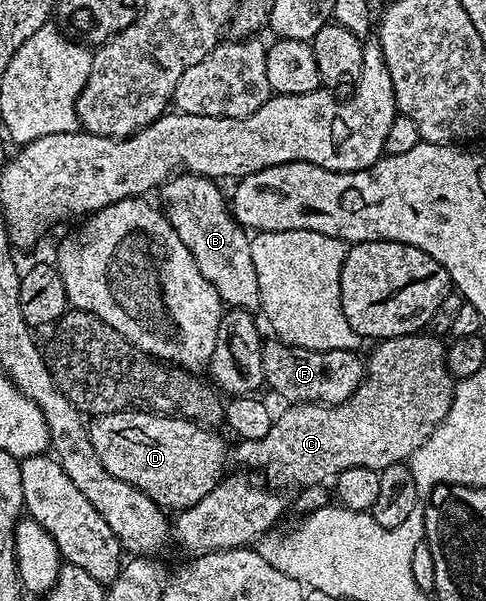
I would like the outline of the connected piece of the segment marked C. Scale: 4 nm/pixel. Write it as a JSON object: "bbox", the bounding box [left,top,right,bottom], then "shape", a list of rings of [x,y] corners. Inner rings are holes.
{"bbox":[233,332,456,488],"shape":[[[420,332],[417,334],[406,334],[405,336],[397,336],[396,338],[385,338],[382,339],[378,343],[379,346],[376,348],[375,351],[371,354],[371,359],[368,357],[365,362],[365,373],[363,376],[363,383],[359,385],[357,388],[357,392],[353,392],[353,396],[350,398],[348,402],[342,402],[341,404],[337,404],[336,406],[323,406],[319,402],[297,402],[291,405],[288,405],[286,408],[287,410],[278,411],[277,417],[275,419],[275,423],[271,425],[269,428],[269,436],[265,436],[261,440],[253,440],[252,442],[243,440],[240,441],[238,444],[239,447],[234,447],[233,450],[233,458],[240,462],[243,466],[248,466],[251,470],[267,470],[267,479],[265,479],[266,485],[271,488],[283,488],[279,486],[299,486],[298,488],[306,488],[309,486],[323,486],[324,484],[330,483],[332,480],[338,478],[341,472],[345,472],[349,468],[369,468],[370,470],[384,470],[385,468],[389,468],[393,464],[397,464],[398,462],[407,462],[413,456],[413,452],[417,452],[417,448],[421,448],[421,444],[425,444],[425,440],[429,440],[429,436],[433,436],[433,432],[435,429],[440,426],[443,421],[445,420],[445,416],[449,412],[449,408],[453,404],[453,396],[455,395],[455,383],[456,379],[452,378],[451,373],[449,372],[449,368],[447,367],[447,347],[445,345],[444,339],[442,337],[436,336],[430,332]]]}

